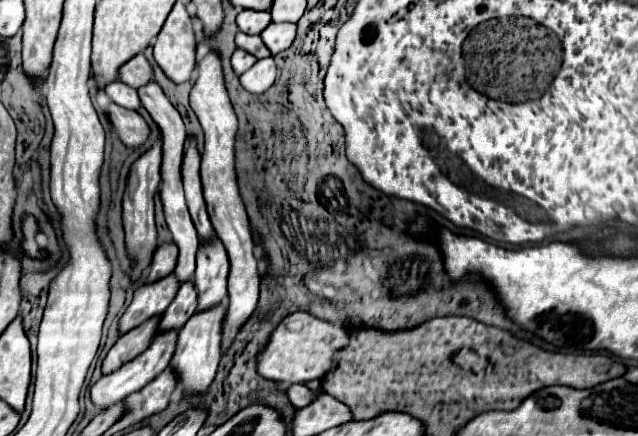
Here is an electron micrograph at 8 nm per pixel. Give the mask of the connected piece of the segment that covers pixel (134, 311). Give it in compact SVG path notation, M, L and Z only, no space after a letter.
M169 274L169 276L165 276L165 278L157 280L157 282L151 282L151 284L139 286L135 290L133 302L129 304L127 312L119 320L119 332L125 334L127 330L139 326L147 318L165 312L167 306L173 302L179 286L181 284L177 282L175 274Z

